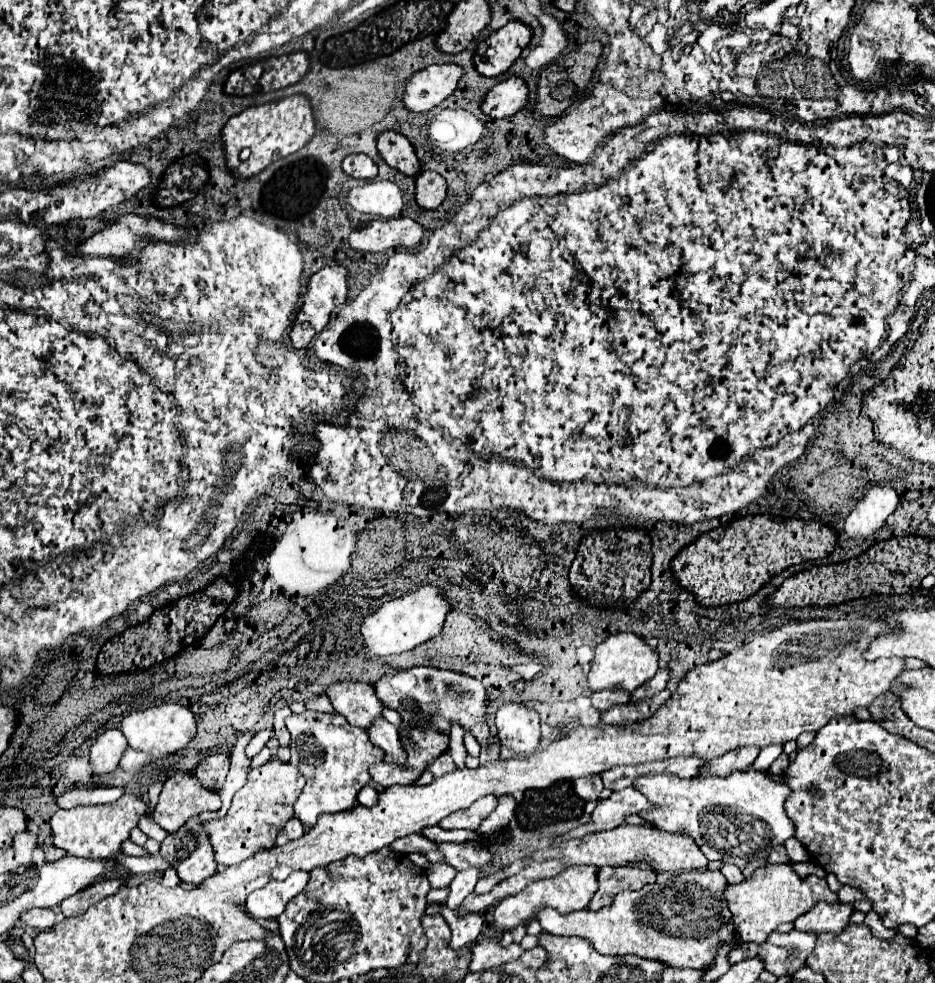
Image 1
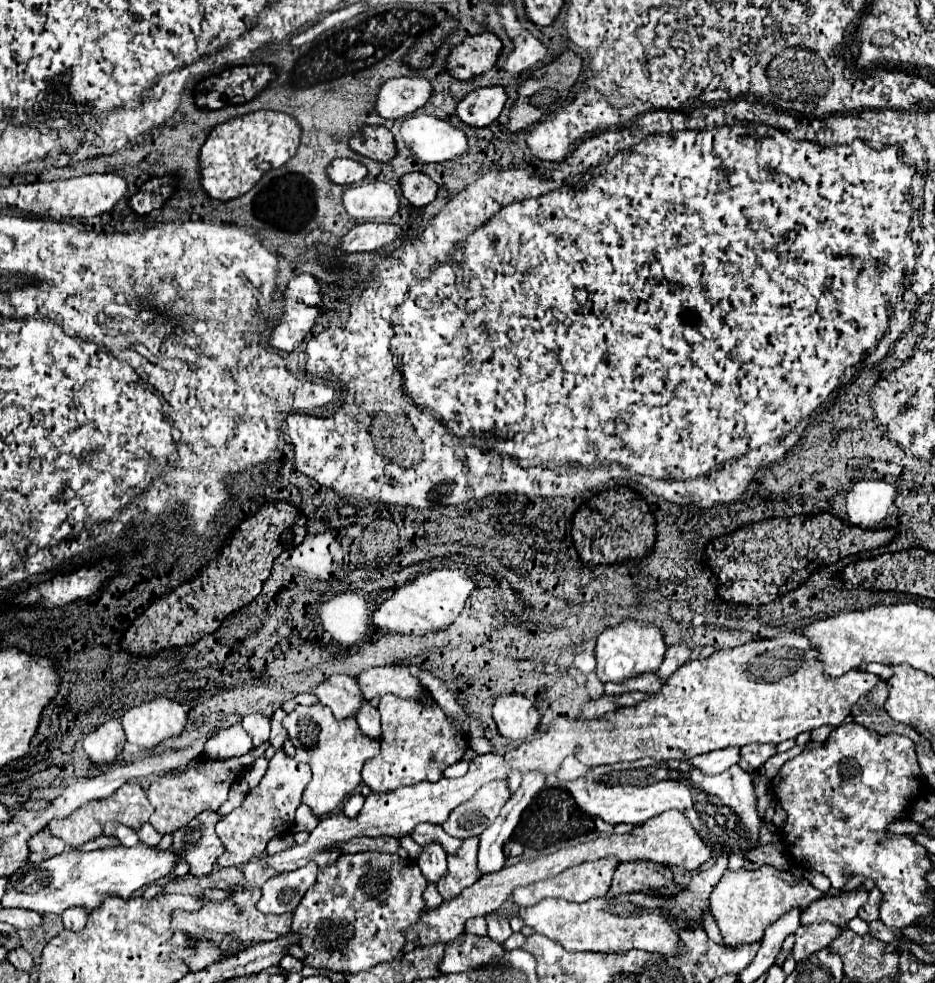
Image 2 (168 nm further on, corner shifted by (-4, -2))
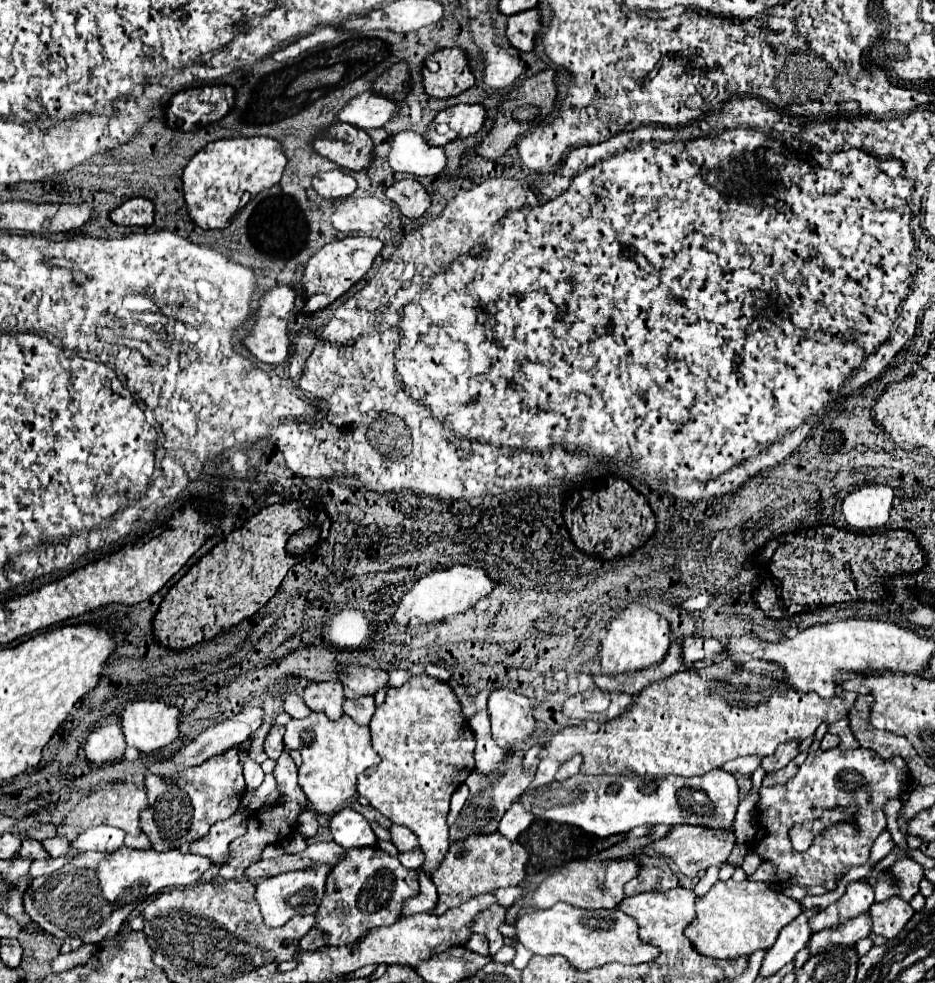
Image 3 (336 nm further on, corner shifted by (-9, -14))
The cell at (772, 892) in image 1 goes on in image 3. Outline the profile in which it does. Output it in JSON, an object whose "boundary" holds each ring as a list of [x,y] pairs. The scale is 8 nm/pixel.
{"boundary":[[[730,878],[728,882],[716,882],[708,894],[696,900],[696,920],[686,928],[686,936],[700,954],[710,958],[730,960],[736,956],[750,956],[758,950],[770,948],[780,930],[802,912],[802,902],[772,890],[766,882],[734,882]]]}

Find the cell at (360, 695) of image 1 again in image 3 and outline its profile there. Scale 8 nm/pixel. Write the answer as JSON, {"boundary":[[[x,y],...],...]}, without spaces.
{"boundary":[[[310,682],[304,688],[304,702],[312,712],[324,712],[330,720],[338,720],[344,710],[344,688],[340,682]]]}

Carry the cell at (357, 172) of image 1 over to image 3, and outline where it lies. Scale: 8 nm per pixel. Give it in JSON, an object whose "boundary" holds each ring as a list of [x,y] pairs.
{"boundary":[[[330,170],[318,174],[312,180],[312,186],[322,198],[348,198],[354,194],[358,184],[350,174],[344,174],[342,170]]]}

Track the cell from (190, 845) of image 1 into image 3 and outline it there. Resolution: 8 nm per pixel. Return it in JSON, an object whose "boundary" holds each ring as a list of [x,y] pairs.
{"boundary":[[[234,814],[226,822],[216,822],[206,838],[200,838],[198,842],[190,844],[192,854],[206,856],[214,862],[214,866],[222,866],[228,858],[228,844],[242,836],[246,832],[246,816],[244,814]]]}

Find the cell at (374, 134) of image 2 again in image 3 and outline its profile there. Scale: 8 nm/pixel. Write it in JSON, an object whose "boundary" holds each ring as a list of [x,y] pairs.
{"boundary":[[[334,124],[320,132],[314,140],[318,154],[328,156],[338,166],[350,170],[364,170],[374,160],[374,142],[372,138],[350,124]]]}

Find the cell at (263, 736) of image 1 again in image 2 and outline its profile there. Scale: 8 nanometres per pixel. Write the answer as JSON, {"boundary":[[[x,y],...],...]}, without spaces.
{"boundary":[[[267,742],[259,748],[255,748],[251,754],[241,756],[241,758],[227,758],[227,760],[215,760],[209,756],[201,756],[201,760],[181,772],[165,772],[165,776],[157,776],[153,778],[151,786],[147,788],[147,798],[155,808],[155,814],[151,816],[151,826],[159,832],[159,834],[171,834],[179,828],[183,828],[185,824],[189,824],[197,814],[205,812],[205,810],[219,810],[219,806],[227,800],[227,792],[231,788],[231,784],[239,778],[239,774],[243,774],[243,770],[259,756],[263,756],[263,750],[267,748]]]}

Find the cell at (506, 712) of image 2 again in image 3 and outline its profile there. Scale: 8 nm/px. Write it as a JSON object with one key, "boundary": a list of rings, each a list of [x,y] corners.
{"boundary":[[[494,690],[488,698],[488,714],[492,722],[492,736],[498,746],[510,748],[516,742],[522,742],[534,734],[536,720],[532,706],[526,696],[520,696],[512,690]]]}

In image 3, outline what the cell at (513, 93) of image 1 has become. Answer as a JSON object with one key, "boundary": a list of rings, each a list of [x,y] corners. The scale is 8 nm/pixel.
{"boundary":[[[458,104],[442,110],[434,118],[426,138],[432,146],[444,146],[460,136],[462,138],[474,136],[484,126],[484,120],[486,120],[486,106]]]}

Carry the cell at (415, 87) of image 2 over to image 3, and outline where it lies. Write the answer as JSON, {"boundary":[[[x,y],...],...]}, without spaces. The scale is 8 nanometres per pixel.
{"boundary":[[[364,92],[352,98],[338,114],[340,122],[348,122],[362,130],[382,128],[386,126],[392,116],[400,112],[400,106],[396,102],[390,102],[388,98],[382,98],[382,94]]]}

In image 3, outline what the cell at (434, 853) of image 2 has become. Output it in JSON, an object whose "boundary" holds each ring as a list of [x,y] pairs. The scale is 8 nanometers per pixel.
{"boundary":[[[422,674],[406,682],[402,688],[388,688],[384,704],[378,706],[372,716],[370,732],[372,746],[382,762],[358,776],[358,794],[364,796],[372,808],[388,816],[394,824],[402,824],[418,836],[420,850],[424,852],[422,870],[432,874],[438,870],[446,850],[450,848],[446,824],[450,796],[474,770],[474,734],[468,726],[468,720],[462,716],[458,698],[450,686],[442,680]]]}

